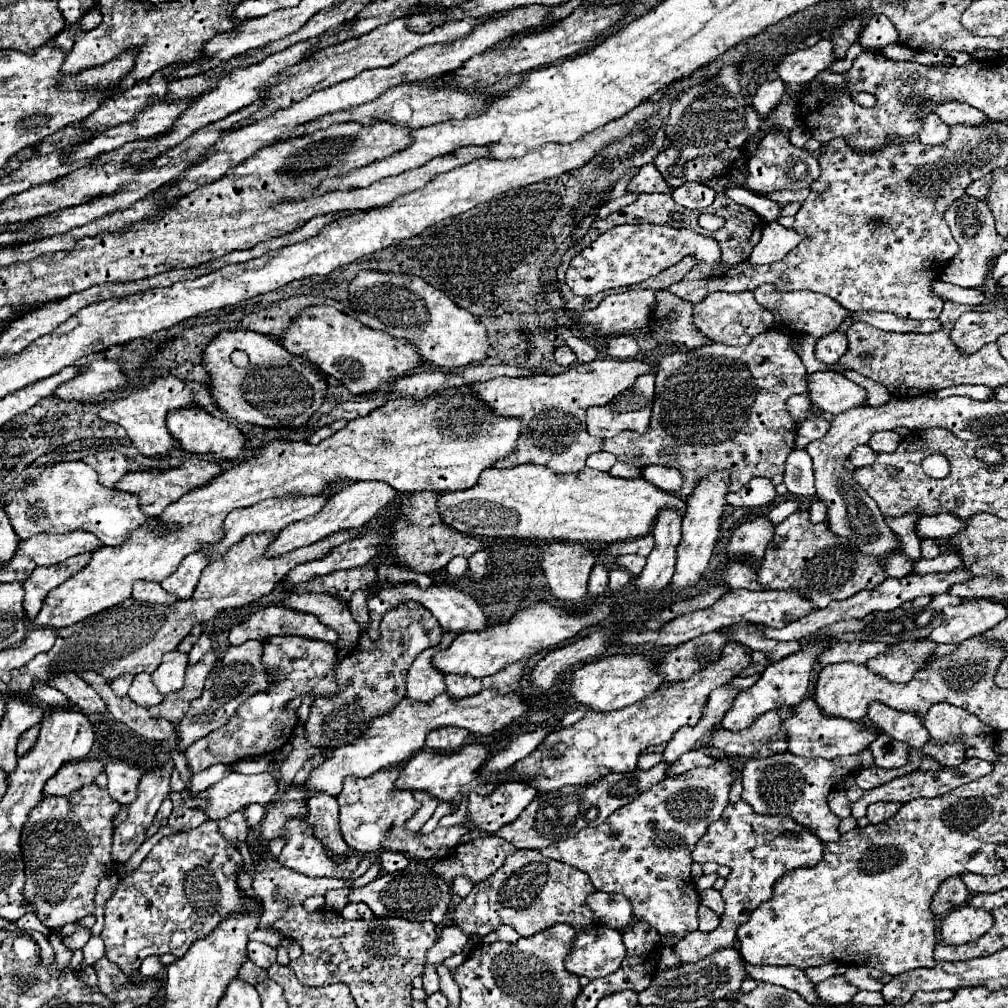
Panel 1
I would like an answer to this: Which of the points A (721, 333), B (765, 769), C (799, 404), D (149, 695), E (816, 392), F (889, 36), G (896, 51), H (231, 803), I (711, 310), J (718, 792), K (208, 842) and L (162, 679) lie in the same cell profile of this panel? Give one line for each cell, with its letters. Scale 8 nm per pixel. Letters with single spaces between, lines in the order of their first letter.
A I
B
C
D
E
F
G
H
J
K
L

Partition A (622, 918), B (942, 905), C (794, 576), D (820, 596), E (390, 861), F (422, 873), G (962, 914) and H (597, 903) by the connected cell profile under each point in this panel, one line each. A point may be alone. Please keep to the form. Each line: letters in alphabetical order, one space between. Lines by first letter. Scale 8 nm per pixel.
A H
B
C D
E
F
G

